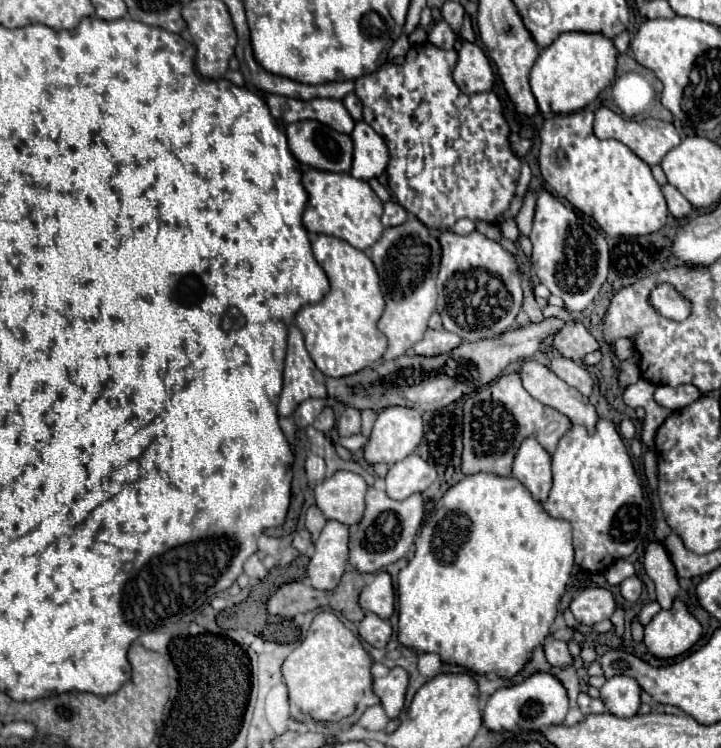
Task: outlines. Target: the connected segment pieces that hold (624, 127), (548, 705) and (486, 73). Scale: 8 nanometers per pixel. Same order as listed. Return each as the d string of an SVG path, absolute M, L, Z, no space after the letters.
M600 108L596 110L596 118L594 118L594 134L600 140L606 138L614 138L622 144L626 144L640 160L644 160L648 166L660 164L662 158L666 156L666 152L670 152L674 146L680 144L680 134L676 132L676 128L670 122L662 122L662 120L654 120L654 118L646 118L642 122L636 120L626 120L620 114L612 112L610 108Z
M538 672L516 686L496 690L482 712L482 720L484 726L492 732L518 732L520 726L562 724L566 712L568 712L568 696L564 686L554 676Z
M462 42L458 52L458 62L454 68L454 82L466 94L488 92L494 84L492 66L478 44Z

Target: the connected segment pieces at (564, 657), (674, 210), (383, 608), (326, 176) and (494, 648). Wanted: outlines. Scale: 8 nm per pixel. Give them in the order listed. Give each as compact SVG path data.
M548 640L544 644L544 652L546 652L546 660L556 668L568 668L574 662L568 644L564 640Z
M666 184L666 186L662 186L662 192L664 192L664 198L668 202L668 210L670 210L670 214L674 218L686 218L686 216L690 216L692 204L674 186Z
M378 572L370 584L360 592L360 606L364 612L374 612L388 620L394 612L394 588L388 572Z
M312 168L304 172L302 184L308 192L308 204L302 216L302 222L308 232L336 236L358 250L366 250L380 240L384 232L384 226L380 222L384 206L368 182L358 180L346 172L336 174Z
M474 474L462 478L456 486L452 486L444 498L436 504L436 510L430 514L430 518L422 524L424 530L416 536L416 554L408 562L404 570L398 574L398 614L400 614L400 628L398 628L398 640L402 646L416 650L416 652L436 652L442 662L452 666L462 666L472 670L474 674L496 674L500 678L514 678L524 670L524 666L530 662L532 652L542 646L542 642L550 636L550 628L558 616L558 604L562 598L562 592L566 592L566 586L570 582L572 566L574 566L574 550L572 550L572 528L566 520L554 520L550 518L542 504L532 498L532 494L516 480L516 478L500 478L494 474Z

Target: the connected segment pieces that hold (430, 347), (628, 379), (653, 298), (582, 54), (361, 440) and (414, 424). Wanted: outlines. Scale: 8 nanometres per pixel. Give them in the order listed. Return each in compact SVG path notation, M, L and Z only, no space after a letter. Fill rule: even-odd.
M426 330L424 338L414 346L414 352L420 356L438 356L454 350L462 338L448 330Z
M634 352L632 358L624 360L622 362L622 372L620 372L620 386L623 389L627 388L630 384L634 384L638 378L640 378L640 368L638 368L638 362L640 362L640 354Z
M658 284L654 292L650 292L650 304L654 304L654 310L662 316L682 322L686 316L690 316L690 300L679 294L670 284Z
M566 32L544 48L530 72L530 88L538 108L546 116L570 114L586 108L616 76L616 50L602 34Z
M356 434L356 436L350 436L350 438L340 438L338 444L348 448L350 452L354 452L354 450L360 450L366 444L366 438L362 434Z
M392 406L378 414L372 434L368 438L368 444L364 446L364 458L368 464L376 464L376 462L396 464L396 462L404 460L408 454L416 452L421 441L426 441L422 412L414 410L414 408L404 408L404 406Z

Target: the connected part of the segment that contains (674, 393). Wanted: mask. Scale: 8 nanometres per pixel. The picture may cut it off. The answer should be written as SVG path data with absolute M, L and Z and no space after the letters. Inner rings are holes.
M682 384L682 386L658 386L654 400L670 410L680 410L688 404L692 404L694 400L698 400L702 396L702 392L698 388L694 388L692 384Z

